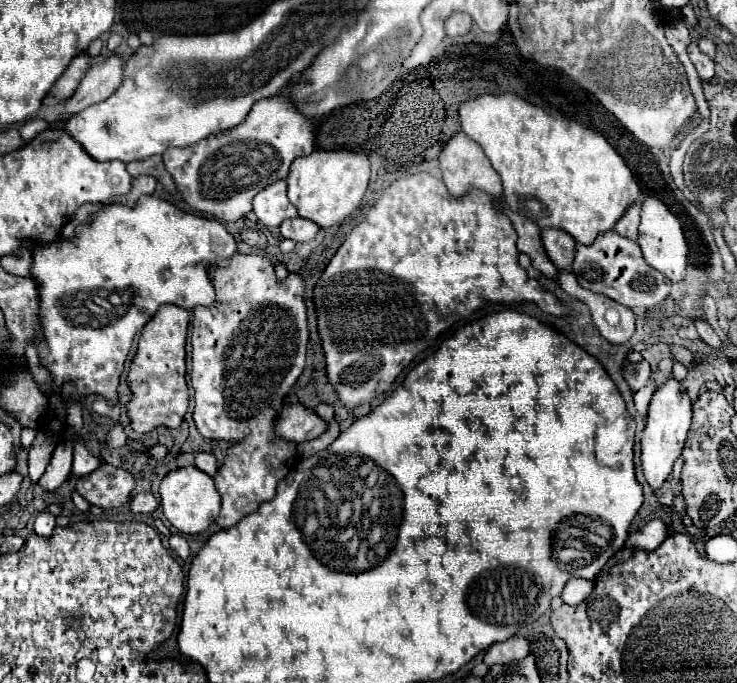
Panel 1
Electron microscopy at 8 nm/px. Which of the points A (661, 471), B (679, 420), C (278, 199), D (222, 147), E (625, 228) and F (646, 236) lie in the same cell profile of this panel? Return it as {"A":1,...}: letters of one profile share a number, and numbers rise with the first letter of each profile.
{"A":1,"B":1,"C":2,"D":3,"E":4,"F":5}

